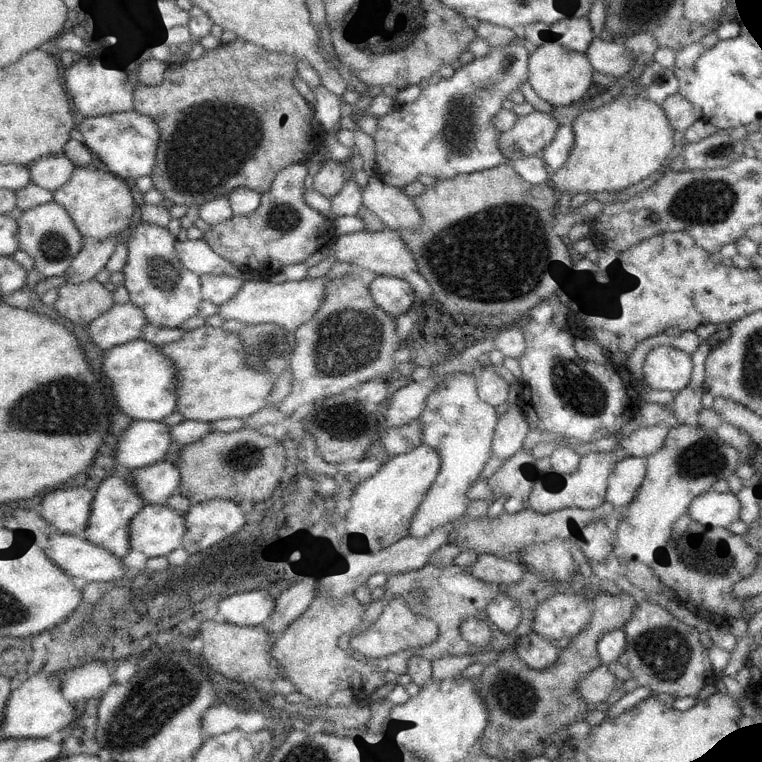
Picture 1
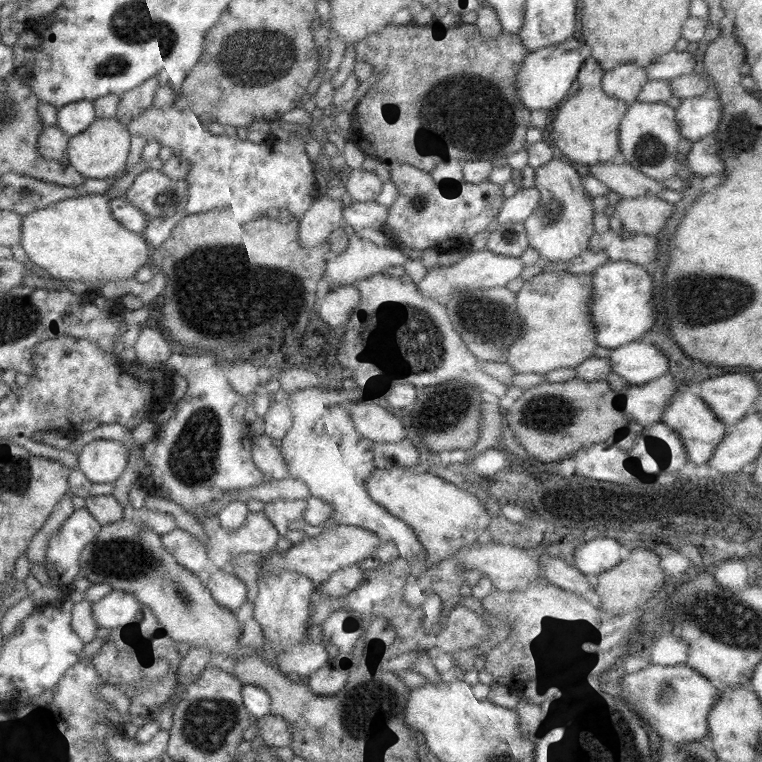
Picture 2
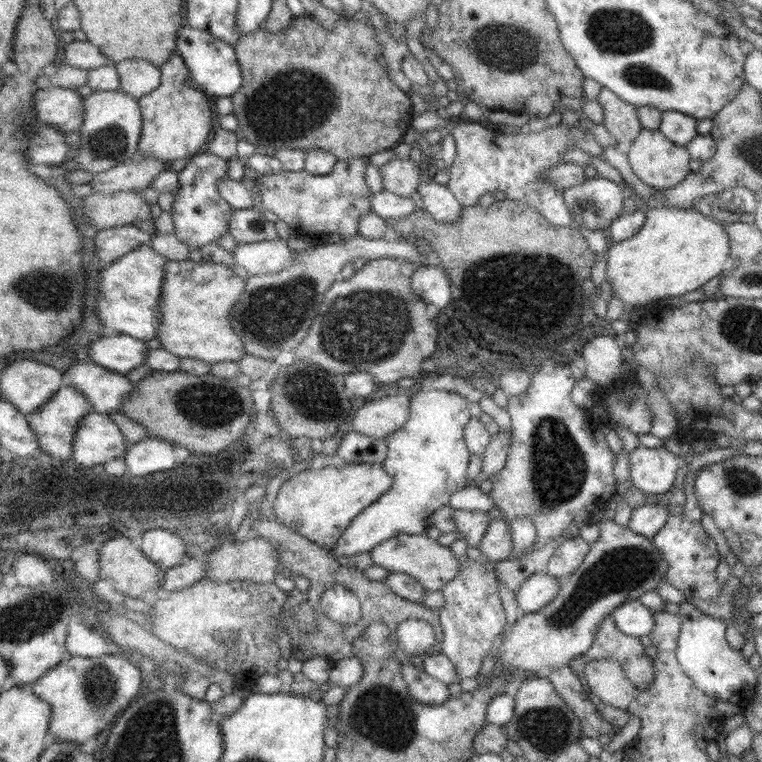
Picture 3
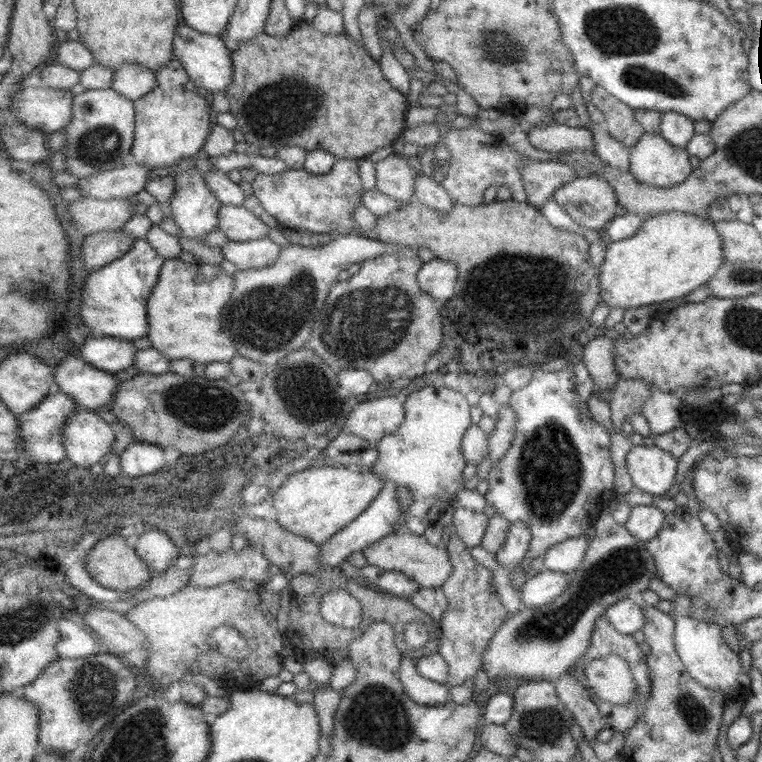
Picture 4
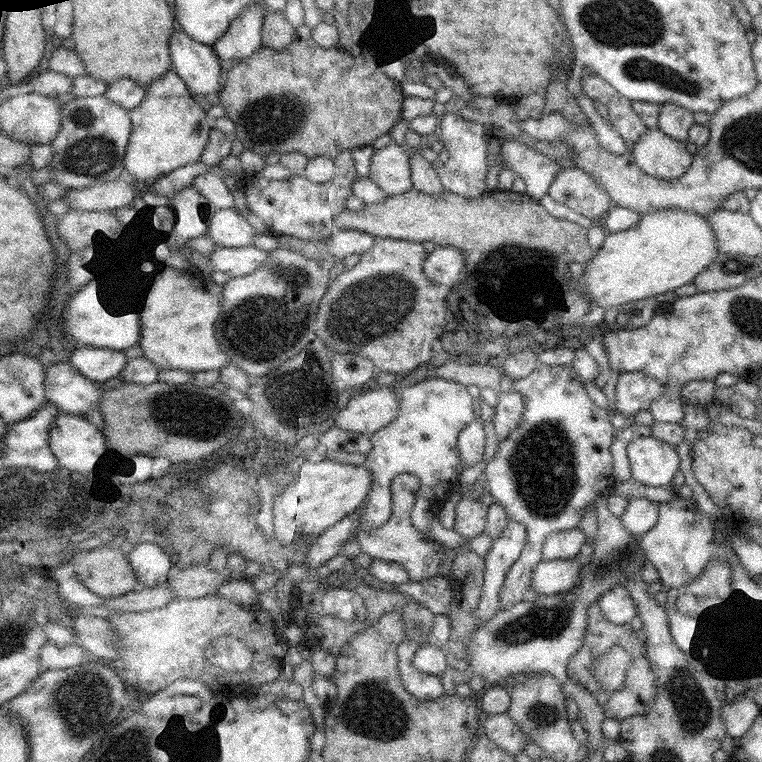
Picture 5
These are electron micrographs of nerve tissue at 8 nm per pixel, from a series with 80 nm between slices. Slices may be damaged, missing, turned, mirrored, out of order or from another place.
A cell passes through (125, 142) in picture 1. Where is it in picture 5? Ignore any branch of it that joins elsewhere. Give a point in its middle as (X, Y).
(194, 63)

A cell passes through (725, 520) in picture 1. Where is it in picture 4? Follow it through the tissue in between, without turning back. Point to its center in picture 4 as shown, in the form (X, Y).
(625, 617)

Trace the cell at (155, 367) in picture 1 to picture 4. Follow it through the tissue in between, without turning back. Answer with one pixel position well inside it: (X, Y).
(113, 303)

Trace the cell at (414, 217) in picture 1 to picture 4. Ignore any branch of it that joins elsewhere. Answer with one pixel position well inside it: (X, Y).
(426, 191)

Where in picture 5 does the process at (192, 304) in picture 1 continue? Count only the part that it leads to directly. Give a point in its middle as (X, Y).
(189, 212)

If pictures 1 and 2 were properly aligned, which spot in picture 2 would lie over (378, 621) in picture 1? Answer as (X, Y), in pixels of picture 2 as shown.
(474, 614)

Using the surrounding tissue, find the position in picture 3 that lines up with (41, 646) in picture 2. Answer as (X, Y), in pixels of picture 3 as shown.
(715, 656)

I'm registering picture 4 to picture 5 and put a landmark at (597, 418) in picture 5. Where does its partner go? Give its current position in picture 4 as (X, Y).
(596, 426)

